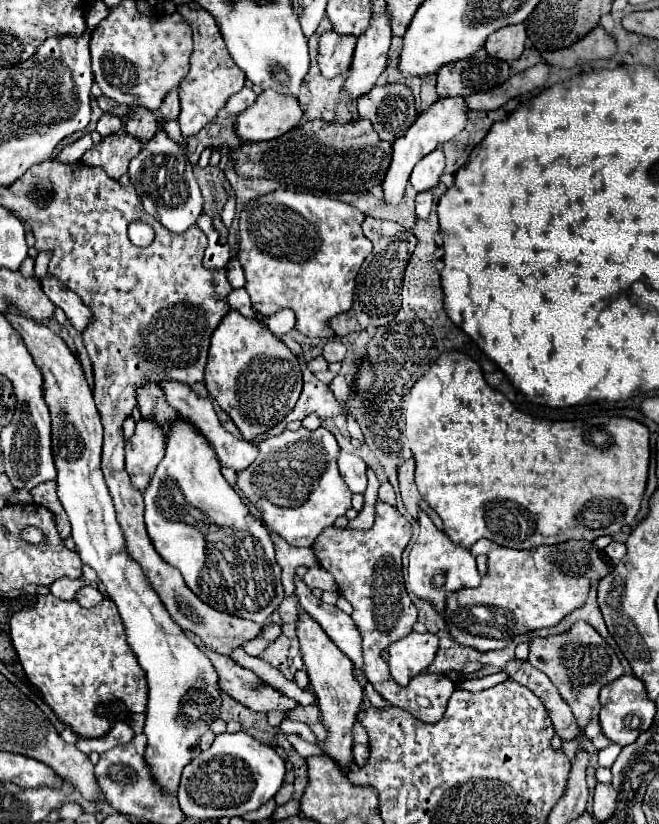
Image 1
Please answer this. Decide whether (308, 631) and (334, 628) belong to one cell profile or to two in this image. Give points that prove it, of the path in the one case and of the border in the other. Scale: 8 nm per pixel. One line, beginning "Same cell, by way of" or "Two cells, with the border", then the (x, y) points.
Two cells, with the border (300, 609), (303, 609), (304, 613), (307, 613), (314, 621), (317, 621), (318, 625), (325, 631), (325, 634), (339, 647), (339, 650), (346, 654)

